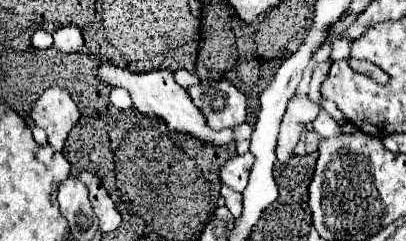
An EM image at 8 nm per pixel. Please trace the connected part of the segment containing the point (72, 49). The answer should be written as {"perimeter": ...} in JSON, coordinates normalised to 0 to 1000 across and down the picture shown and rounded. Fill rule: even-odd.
{"perimeter":[[[170,104],[170,112],[145,112],[135,137],[131,137],[131,162],[135,162],[135,195],[145,212],[160,212],[160,220],[190,220],[204,203],[204,154],[200,154],[200,129],[185,112],[185,104]]]}

